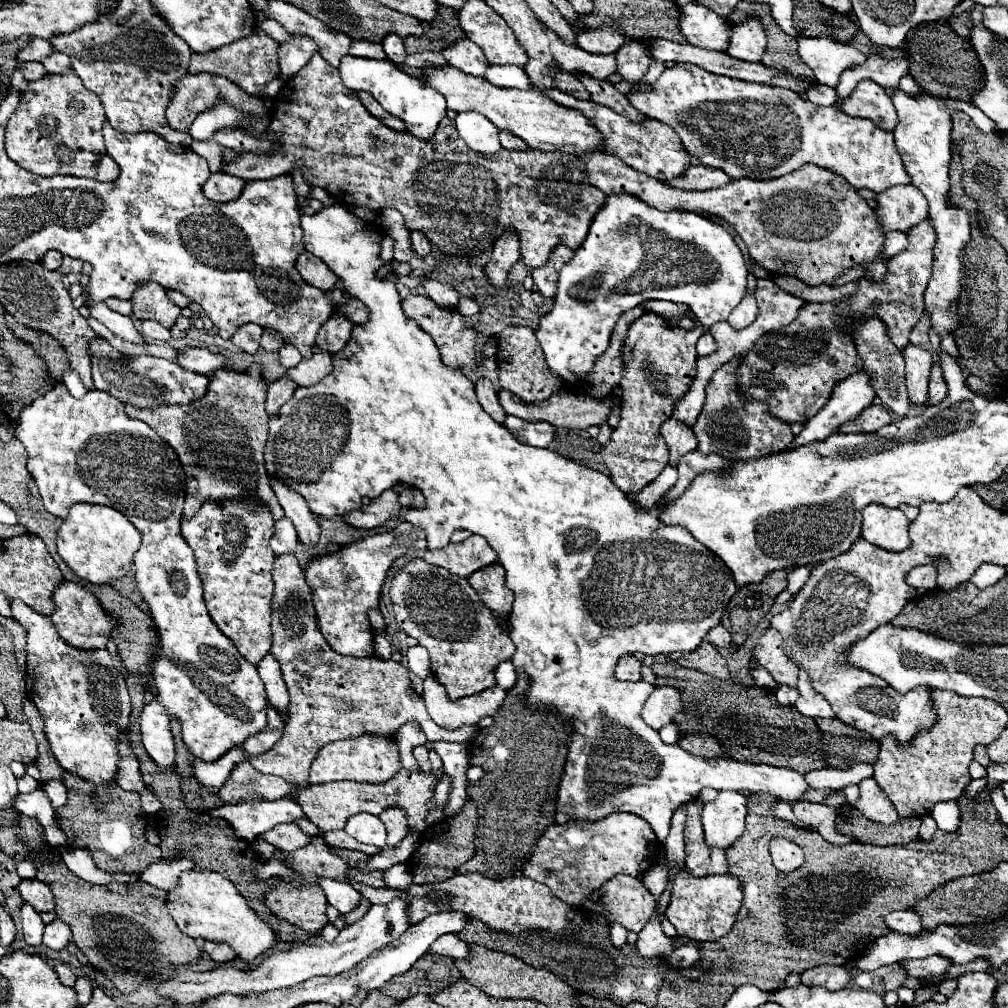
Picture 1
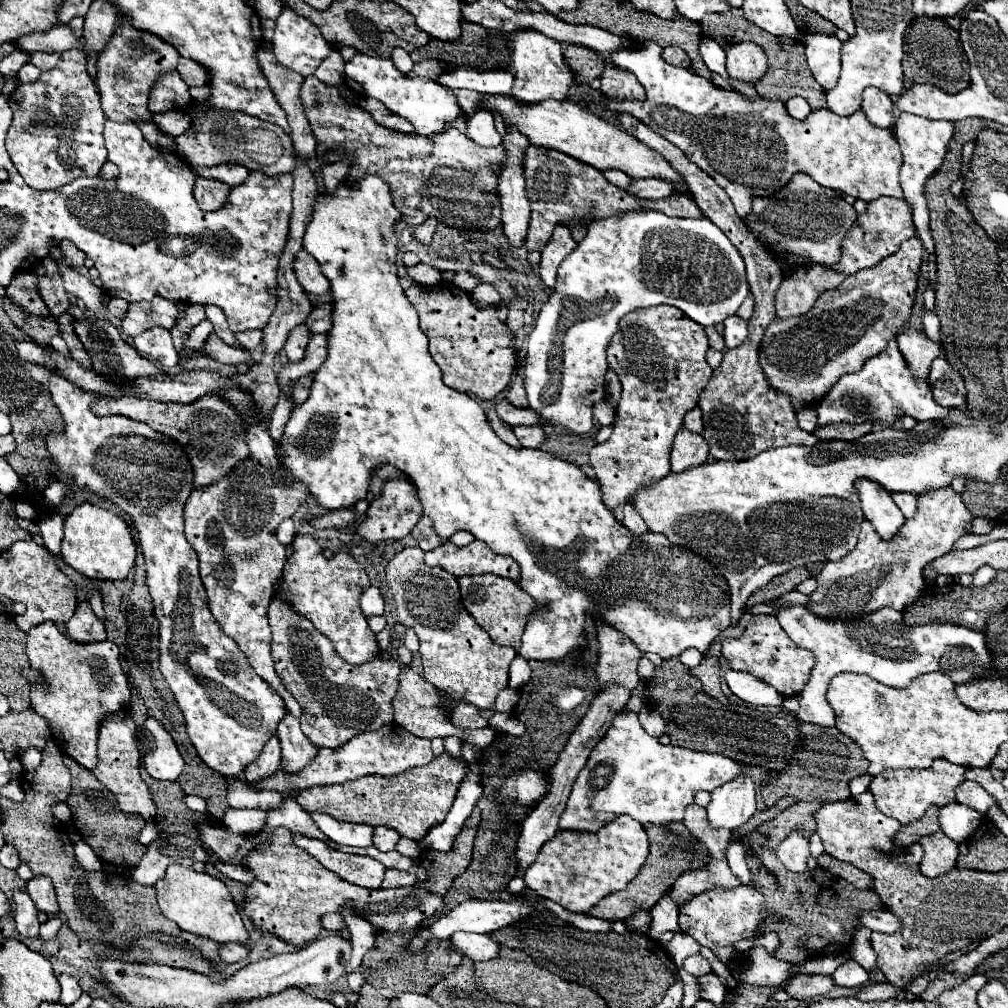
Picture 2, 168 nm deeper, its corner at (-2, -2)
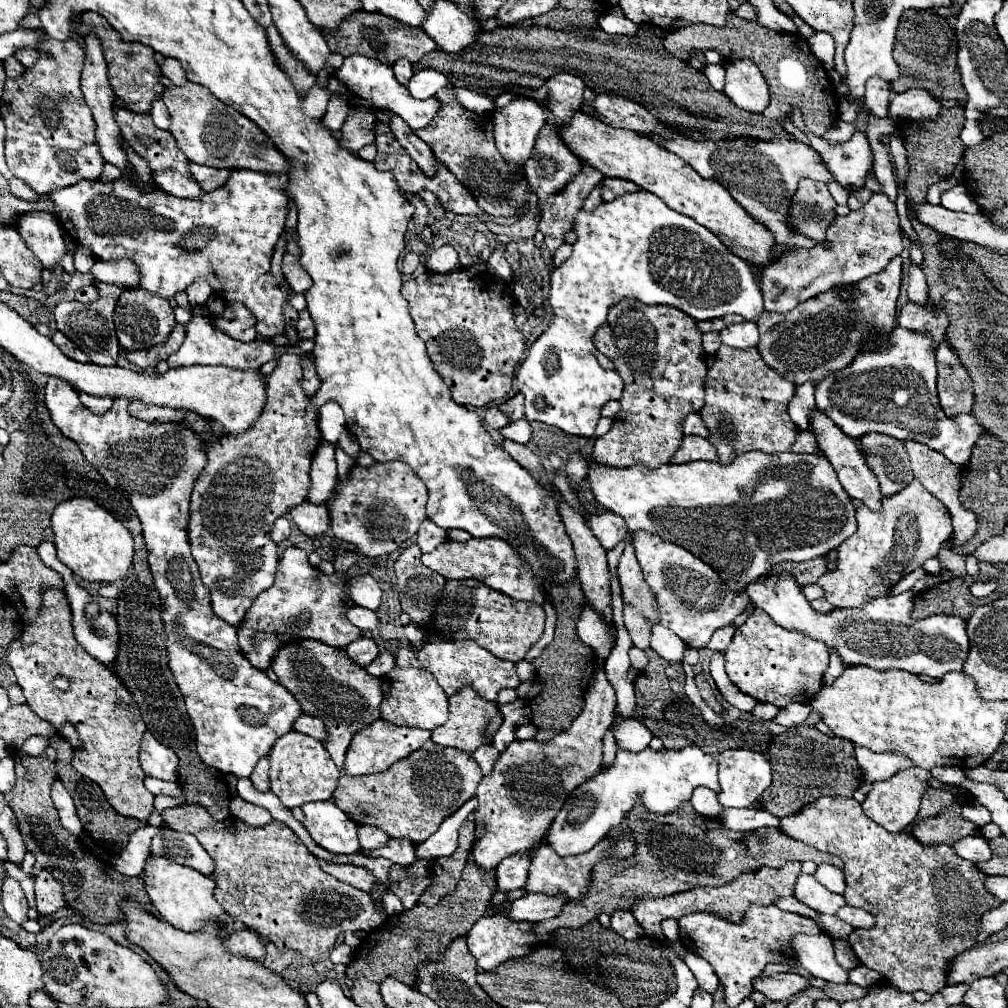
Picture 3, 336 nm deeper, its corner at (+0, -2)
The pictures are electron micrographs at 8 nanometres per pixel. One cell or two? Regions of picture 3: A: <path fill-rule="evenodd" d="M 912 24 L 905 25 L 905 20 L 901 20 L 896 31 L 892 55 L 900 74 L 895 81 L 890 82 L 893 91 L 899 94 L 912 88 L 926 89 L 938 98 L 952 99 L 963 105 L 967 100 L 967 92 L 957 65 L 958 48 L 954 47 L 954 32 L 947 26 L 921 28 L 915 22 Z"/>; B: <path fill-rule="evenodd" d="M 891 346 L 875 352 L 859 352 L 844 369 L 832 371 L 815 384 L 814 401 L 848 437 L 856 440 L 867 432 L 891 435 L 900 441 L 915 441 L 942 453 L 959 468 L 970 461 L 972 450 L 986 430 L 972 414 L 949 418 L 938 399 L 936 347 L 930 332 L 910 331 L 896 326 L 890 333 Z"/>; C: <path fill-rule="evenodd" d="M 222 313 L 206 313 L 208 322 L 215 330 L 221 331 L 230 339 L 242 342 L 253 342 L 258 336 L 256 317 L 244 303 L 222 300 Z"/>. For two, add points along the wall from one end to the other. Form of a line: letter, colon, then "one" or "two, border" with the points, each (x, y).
A: one
B: one
C: one

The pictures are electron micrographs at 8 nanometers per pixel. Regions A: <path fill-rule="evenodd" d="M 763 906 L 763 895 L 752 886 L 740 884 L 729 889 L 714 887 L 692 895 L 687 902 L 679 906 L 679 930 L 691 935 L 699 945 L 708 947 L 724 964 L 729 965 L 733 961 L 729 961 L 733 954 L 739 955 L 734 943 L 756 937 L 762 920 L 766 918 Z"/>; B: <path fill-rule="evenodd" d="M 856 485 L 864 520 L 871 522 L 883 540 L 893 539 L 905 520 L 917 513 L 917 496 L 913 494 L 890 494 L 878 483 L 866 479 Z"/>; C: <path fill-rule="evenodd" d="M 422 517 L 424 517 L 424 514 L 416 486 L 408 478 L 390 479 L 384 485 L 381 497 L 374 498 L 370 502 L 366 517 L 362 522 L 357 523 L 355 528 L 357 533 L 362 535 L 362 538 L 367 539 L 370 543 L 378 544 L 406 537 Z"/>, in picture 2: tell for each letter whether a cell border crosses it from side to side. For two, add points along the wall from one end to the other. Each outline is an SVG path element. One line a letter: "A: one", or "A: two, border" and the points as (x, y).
A: one
B: two, border (892, 494), (892, 500), (906, 518)
C: one

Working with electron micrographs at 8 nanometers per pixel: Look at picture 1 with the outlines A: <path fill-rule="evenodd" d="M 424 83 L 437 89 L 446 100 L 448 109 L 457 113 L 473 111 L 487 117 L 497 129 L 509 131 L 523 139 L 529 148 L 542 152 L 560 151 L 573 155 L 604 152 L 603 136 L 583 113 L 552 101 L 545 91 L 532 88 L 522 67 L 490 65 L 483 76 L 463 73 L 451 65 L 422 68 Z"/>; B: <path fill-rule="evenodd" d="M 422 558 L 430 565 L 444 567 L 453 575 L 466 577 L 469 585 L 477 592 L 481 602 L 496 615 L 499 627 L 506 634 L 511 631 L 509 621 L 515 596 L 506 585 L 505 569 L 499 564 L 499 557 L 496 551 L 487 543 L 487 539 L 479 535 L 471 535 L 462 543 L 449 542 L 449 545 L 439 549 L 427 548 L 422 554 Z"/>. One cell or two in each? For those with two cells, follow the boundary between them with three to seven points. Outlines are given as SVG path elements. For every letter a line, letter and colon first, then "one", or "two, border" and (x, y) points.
A: two, border (482, 78), (495, 86), (521, 89), (532, 88)
B: two, border (498, 562), (475, 570), (466, 577)

